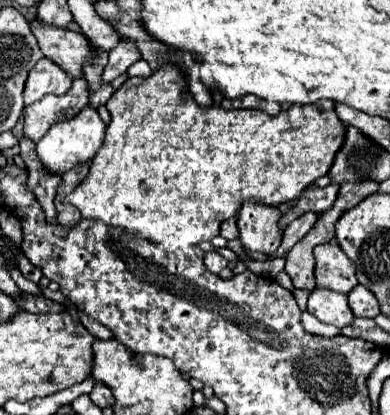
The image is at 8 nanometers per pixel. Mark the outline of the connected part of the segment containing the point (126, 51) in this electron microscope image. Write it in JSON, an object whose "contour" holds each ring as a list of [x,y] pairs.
{"contour":[[[122,39],[120,45],[116,45],[108,57],[108,63],[102,71],[102,83],[112,83],[118,75],[126,73],[126,69],[140,59],[140,53],[136,45],[128,39]]]}

